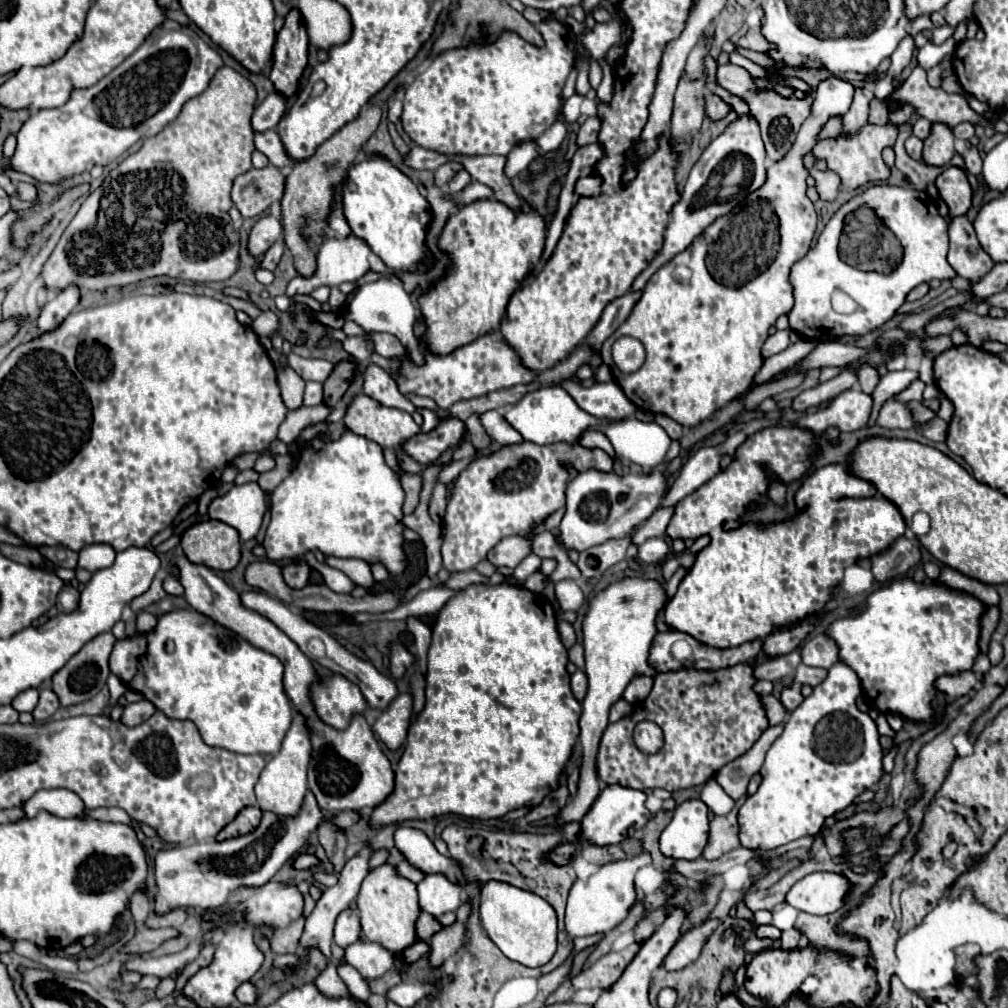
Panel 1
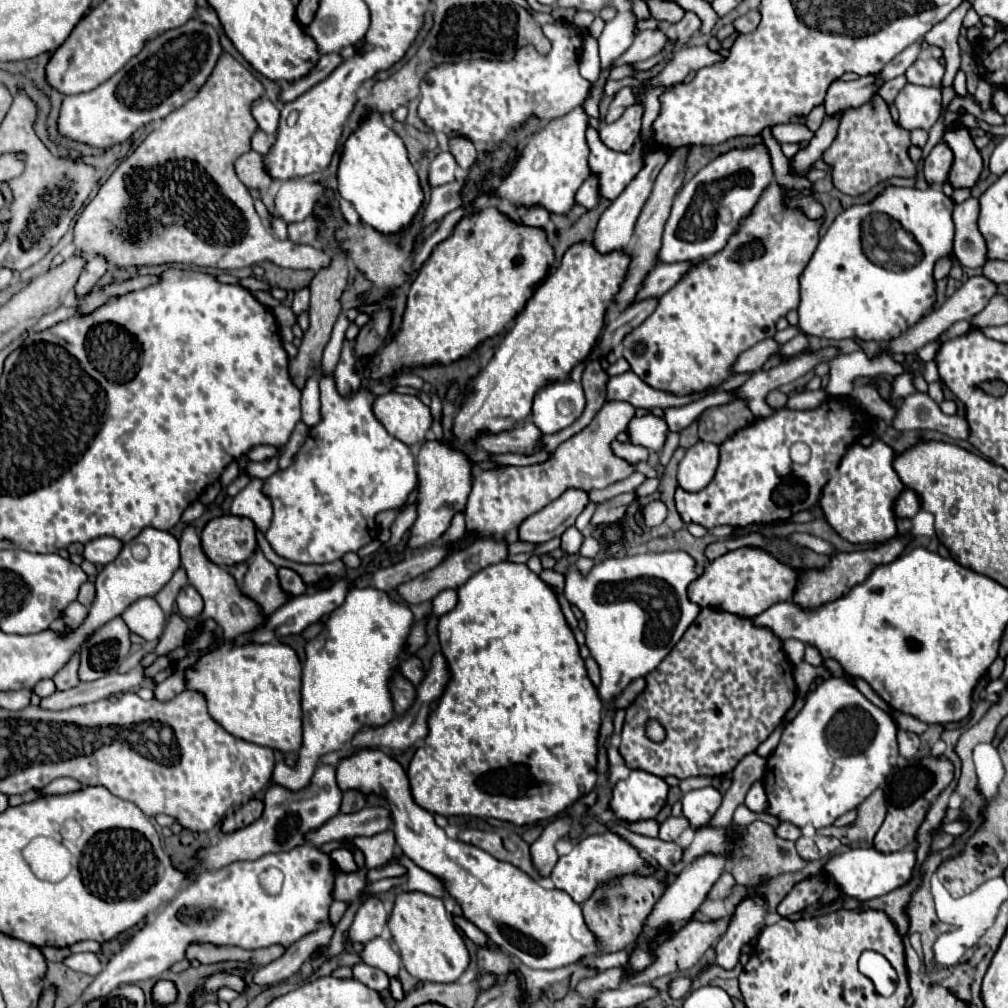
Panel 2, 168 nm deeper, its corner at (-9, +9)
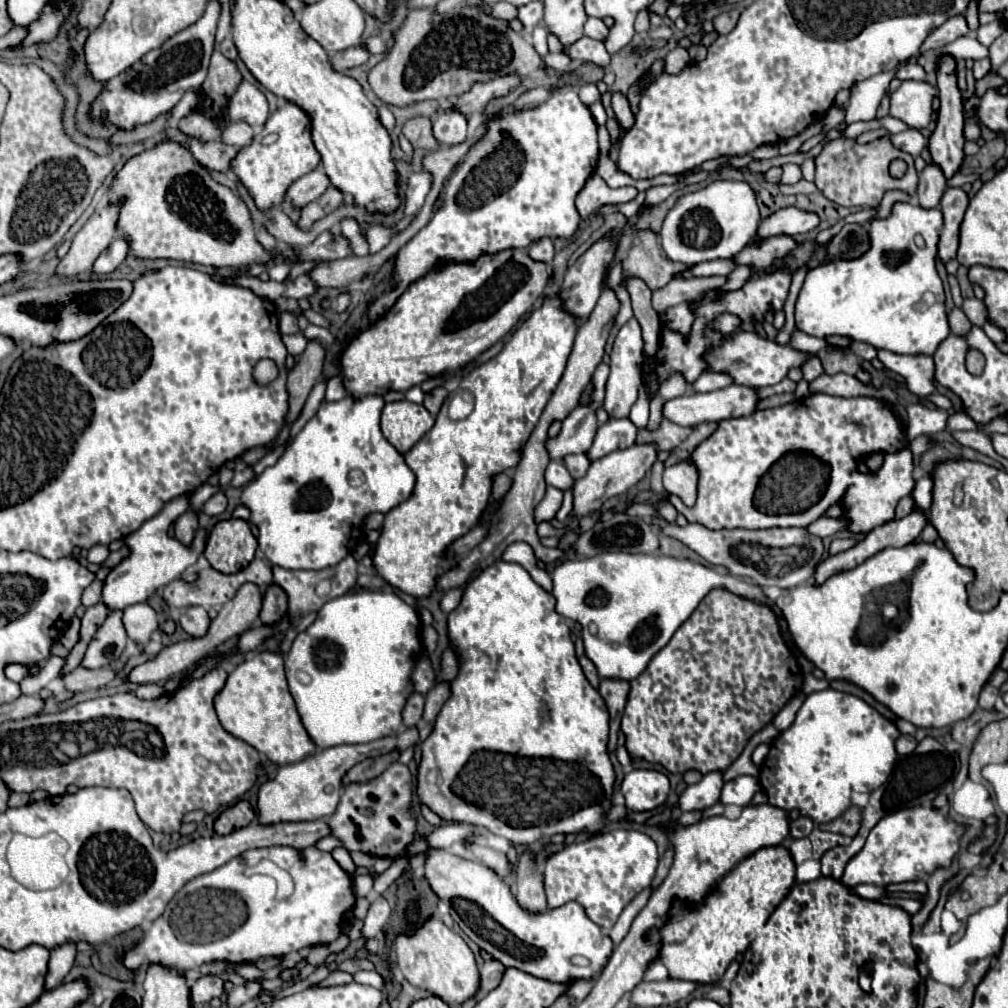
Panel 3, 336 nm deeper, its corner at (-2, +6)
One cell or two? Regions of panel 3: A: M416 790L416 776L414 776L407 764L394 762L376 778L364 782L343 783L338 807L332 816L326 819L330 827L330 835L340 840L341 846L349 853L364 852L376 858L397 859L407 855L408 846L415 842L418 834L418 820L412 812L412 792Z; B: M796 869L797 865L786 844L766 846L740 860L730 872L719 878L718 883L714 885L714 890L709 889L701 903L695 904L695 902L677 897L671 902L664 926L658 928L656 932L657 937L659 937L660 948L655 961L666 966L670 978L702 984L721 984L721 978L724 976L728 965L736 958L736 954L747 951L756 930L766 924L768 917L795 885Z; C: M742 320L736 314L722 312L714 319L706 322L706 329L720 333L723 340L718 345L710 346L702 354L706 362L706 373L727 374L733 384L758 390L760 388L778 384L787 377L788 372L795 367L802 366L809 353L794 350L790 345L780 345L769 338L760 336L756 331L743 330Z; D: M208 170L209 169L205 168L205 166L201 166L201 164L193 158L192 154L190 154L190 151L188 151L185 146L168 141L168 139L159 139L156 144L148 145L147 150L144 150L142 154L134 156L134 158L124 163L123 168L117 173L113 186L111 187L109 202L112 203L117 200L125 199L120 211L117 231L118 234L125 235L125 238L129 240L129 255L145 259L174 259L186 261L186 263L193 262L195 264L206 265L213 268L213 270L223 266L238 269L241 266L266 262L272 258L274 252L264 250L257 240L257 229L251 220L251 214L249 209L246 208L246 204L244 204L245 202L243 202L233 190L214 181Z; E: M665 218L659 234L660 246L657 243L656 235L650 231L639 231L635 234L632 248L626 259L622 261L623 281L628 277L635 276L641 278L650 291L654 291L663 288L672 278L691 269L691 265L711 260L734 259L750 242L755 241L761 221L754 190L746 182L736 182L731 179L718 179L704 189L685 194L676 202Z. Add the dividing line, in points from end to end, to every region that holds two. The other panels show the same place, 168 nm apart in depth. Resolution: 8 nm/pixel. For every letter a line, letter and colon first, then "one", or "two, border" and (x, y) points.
A: one
B: one
C: one
D: one
E: two, border (660, 246), (662, 252), (671, 260), (682, 261), (690, 265)

